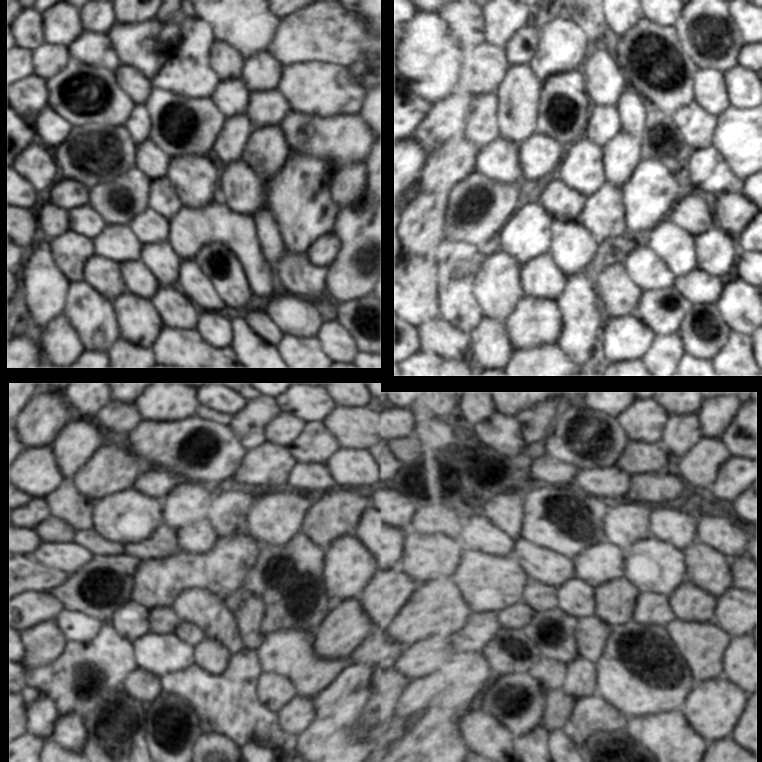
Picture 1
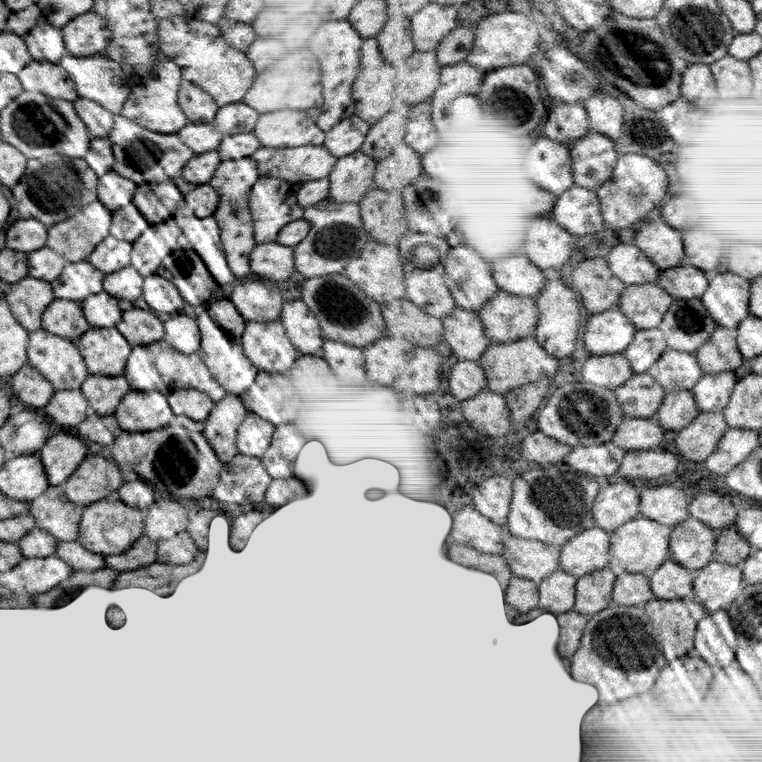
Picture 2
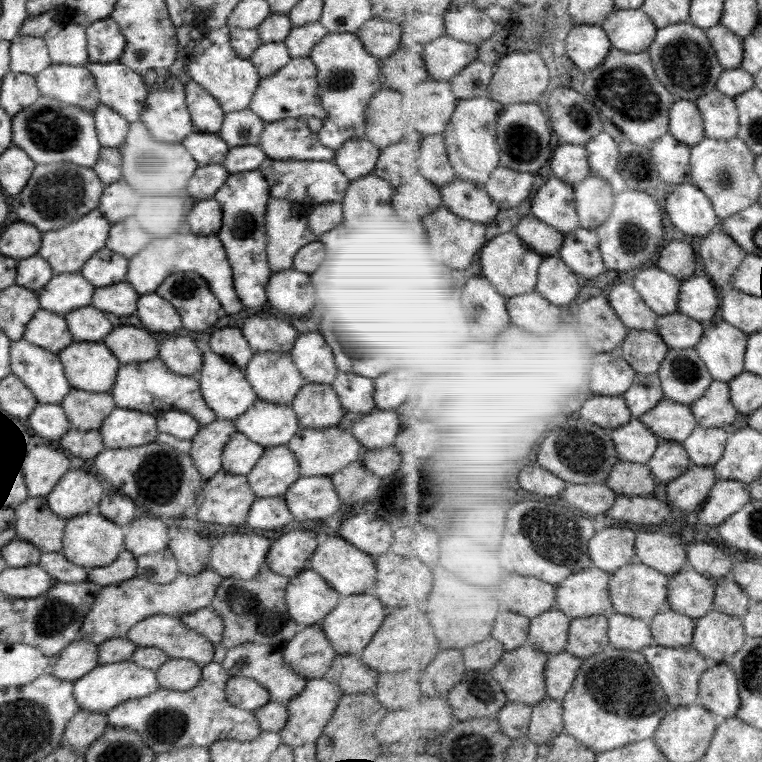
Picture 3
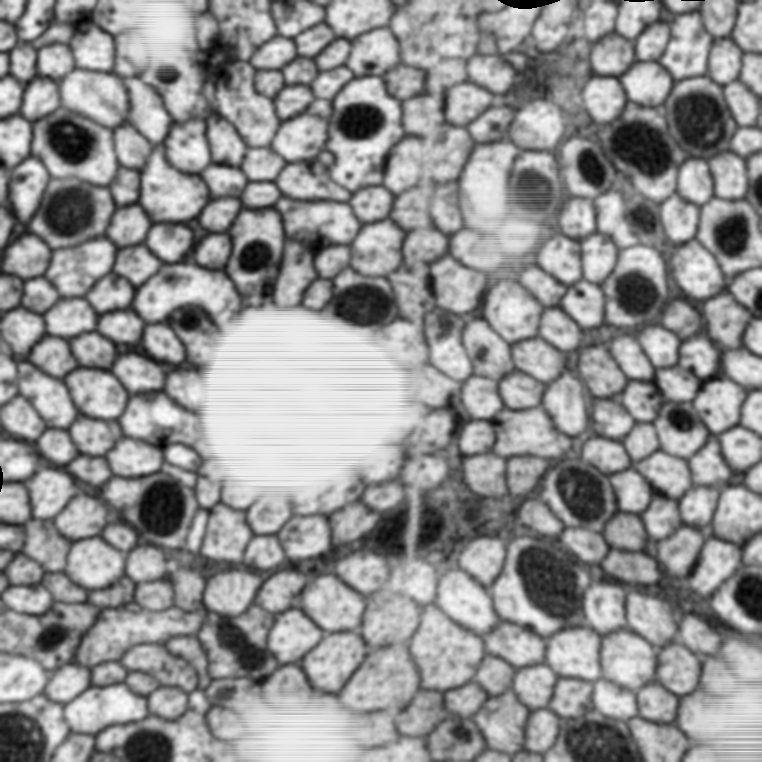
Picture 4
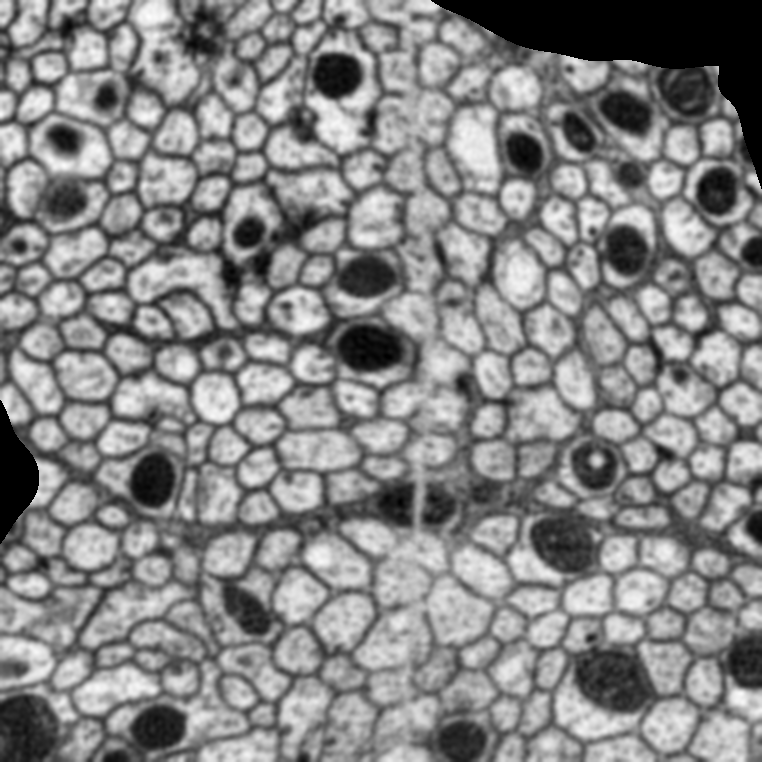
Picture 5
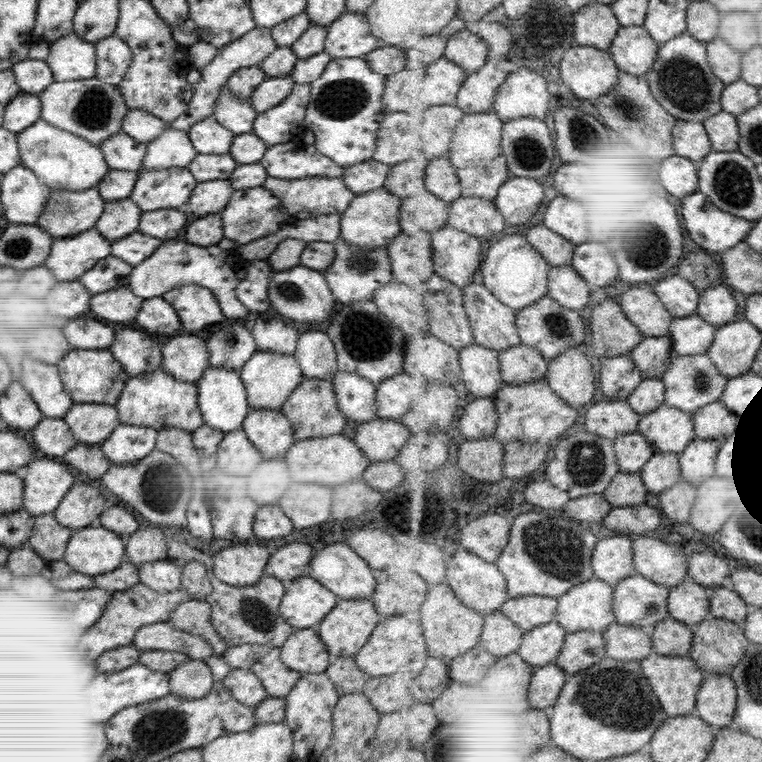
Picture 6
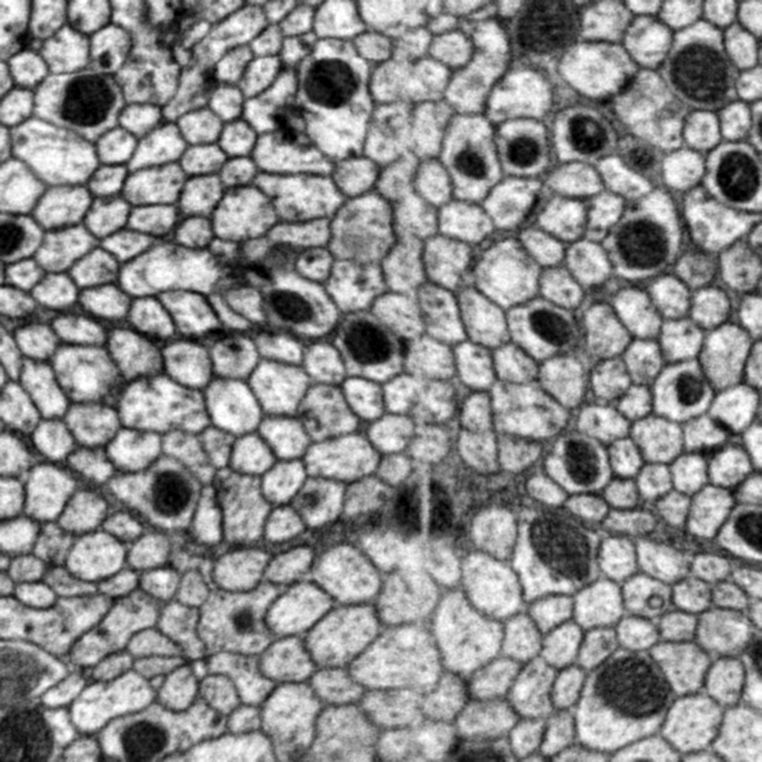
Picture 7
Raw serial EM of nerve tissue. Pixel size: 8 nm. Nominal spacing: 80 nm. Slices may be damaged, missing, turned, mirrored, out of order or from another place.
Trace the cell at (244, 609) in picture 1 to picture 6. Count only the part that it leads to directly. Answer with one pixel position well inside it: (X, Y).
(193, 617)

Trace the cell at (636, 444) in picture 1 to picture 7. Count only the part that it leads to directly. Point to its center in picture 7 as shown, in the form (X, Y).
(622, 494)

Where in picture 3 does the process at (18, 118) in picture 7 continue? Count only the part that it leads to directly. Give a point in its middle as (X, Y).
(17, 91)

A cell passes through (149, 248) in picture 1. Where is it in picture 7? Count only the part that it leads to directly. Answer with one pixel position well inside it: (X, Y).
(106, 301)

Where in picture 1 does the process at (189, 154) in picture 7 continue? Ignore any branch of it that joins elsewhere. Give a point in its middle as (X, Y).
(230, 96)

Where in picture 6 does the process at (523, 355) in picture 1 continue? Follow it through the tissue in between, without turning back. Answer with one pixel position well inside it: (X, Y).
(534, 413)

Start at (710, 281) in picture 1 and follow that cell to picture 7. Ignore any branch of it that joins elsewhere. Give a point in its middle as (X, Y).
(682, 340)

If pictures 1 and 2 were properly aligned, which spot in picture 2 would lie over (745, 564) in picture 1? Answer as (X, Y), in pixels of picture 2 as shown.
(730, 536)

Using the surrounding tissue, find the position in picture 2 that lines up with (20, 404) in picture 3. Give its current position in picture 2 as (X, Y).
(39, 396)

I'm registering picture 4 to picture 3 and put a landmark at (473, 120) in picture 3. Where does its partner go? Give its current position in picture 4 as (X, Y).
(488, 164)

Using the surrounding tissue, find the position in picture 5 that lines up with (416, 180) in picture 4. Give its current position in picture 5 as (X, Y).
(403, 137)

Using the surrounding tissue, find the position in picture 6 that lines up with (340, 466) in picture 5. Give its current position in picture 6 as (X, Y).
(346, 475)

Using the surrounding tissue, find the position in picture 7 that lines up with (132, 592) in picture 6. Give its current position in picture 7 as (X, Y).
(131, 596)

